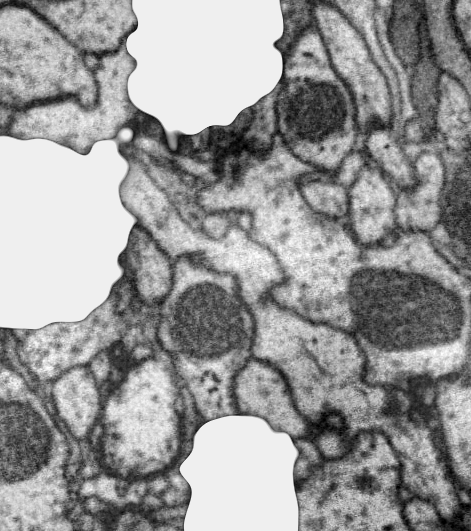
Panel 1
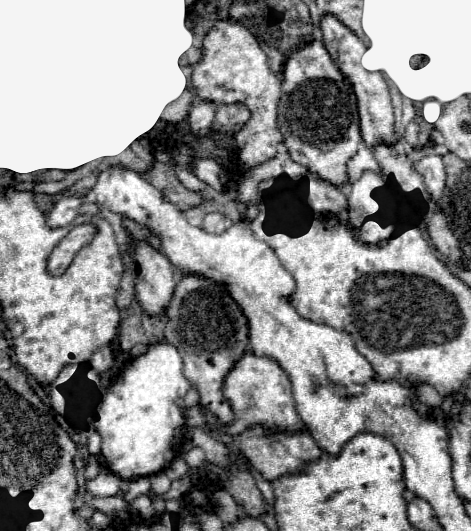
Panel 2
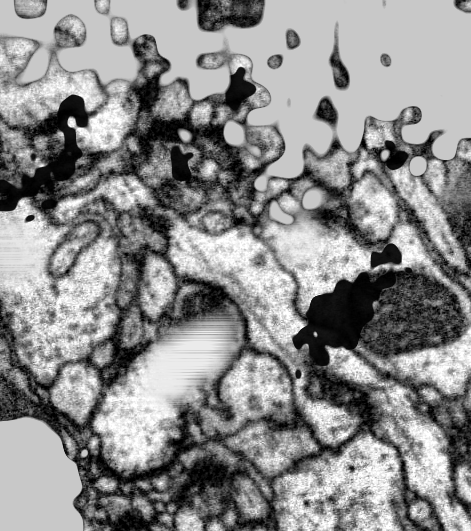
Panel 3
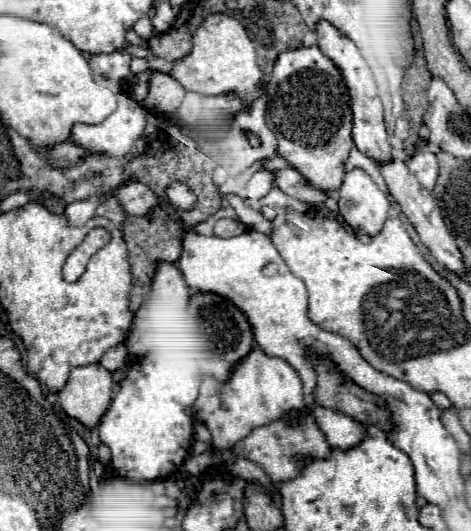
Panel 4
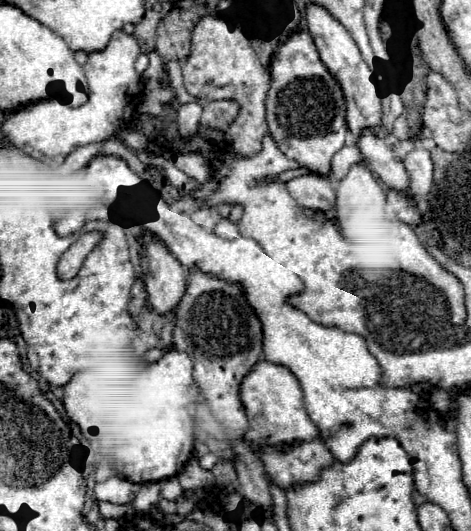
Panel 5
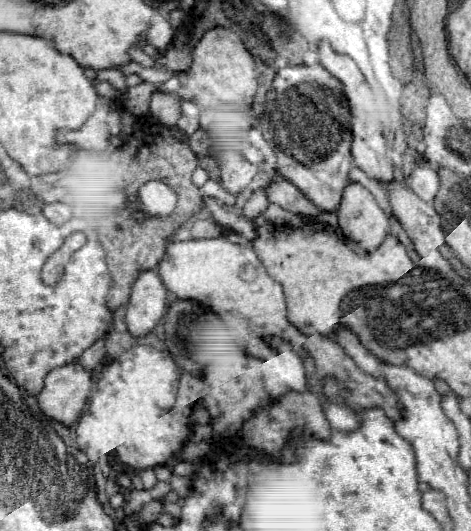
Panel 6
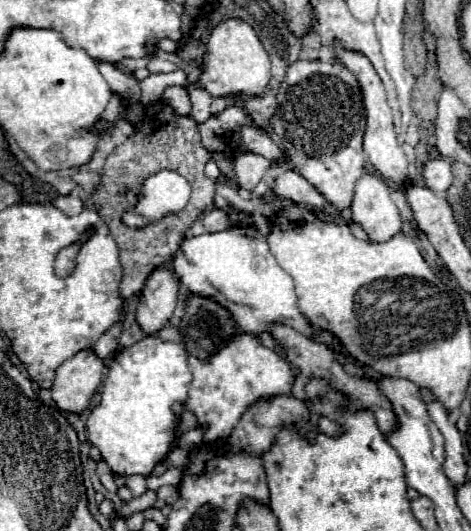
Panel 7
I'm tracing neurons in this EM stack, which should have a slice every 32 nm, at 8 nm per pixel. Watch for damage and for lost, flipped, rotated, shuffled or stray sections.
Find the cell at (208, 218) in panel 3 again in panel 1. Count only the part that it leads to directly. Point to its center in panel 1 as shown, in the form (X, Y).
(217, 225)

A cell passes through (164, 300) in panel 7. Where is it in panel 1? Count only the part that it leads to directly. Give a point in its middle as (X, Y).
(152, 270)

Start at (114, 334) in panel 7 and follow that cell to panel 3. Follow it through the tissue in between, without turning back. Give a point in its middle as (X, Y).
(101, 357)

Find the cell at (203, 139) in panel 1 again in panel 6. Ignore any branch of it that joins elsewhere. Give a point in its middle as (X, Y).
(190, 112)

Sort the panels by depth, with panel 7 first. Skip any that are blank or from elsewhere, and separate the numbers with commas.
7, 6, 4, 3, 2, 5, 1

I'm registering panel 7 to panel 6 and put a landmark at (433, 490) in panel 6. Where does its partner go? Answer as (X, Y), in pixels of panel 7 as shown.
(421, 498)

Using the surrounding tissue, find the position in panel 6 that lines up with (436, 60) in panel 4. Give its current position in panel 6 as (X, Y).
(434, 74)

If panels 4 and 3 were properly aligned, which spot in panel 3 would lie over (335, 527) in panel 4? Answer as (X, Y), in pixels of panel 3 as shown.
(325, 521)

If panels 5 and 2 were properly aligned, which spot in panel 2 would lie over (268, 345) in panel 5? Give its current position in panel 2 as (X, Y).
(256, 341)

